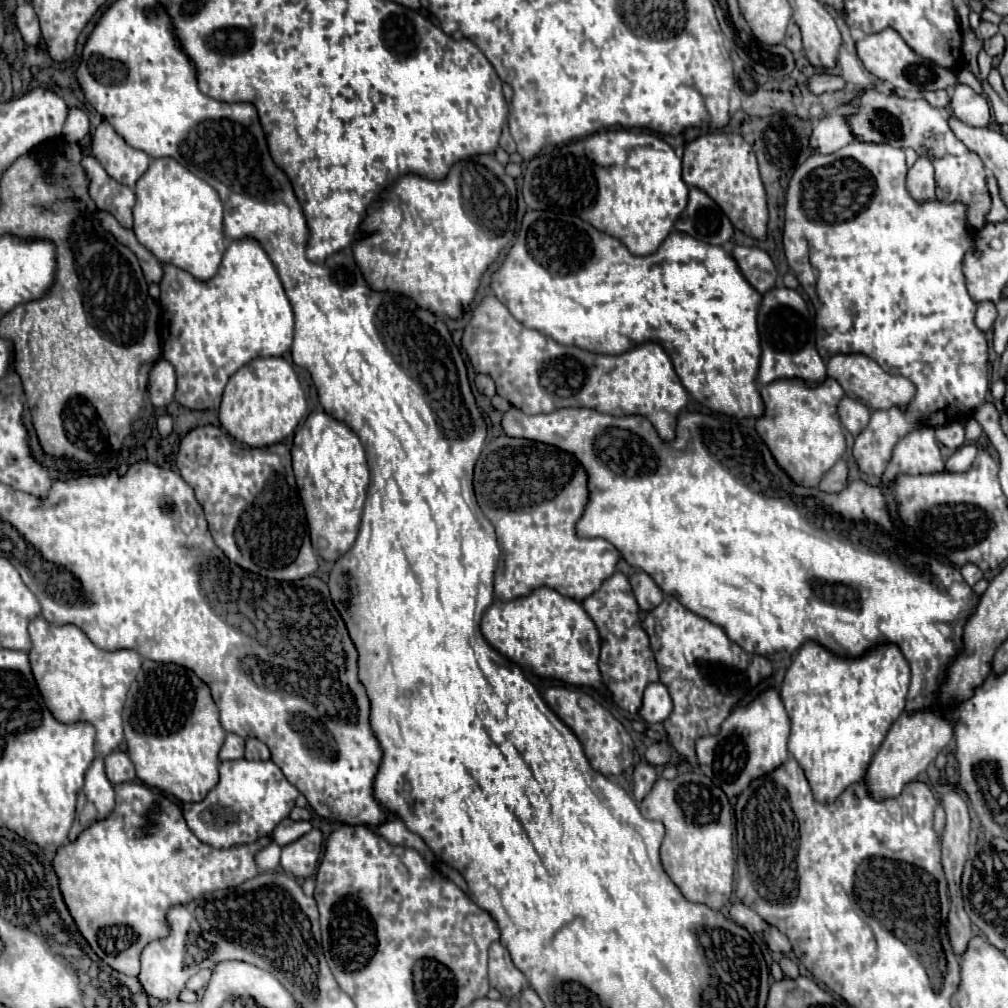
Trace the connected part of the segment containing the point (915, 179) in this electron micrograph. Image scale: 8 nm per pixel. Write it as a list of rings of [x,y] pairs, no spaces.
[[[919,156],[907,176],[907,188],[917,200],[935,198],[935,168],[929,156]]]

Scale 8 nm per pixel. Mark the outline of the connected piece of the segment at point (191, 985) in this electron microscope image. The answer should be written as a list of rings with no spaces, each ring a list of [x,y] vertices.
[[[199,970],[199,974],[195,974],[195,976],[187,982],[187,988],[199,992],[199,990],[203,990],[203,988],[207,986],[209,978],[211,978],[211,970]]]

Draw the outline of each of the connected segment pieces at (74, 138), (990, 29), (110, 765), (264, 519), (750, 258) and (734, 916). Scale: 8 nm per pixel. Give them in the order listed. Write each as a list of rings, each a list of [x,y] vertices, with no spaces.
[[[69,106],[69,114],[63,126],[63,138],[67,138],[69,142],[81,142],[87,134],[89,134],[87,114],[77,106]]]
[[[981,20],[979,28],[977,28],[975,32],[977,32],[977,36],[979,36],[981,40],[987,40],[987,38],[991,38],[993,34],[999,32],[999,26],[997,26],[997,24],[991,24],[991,22],[987,22],[987,20]]]
[[[121,750],[111,752],[105,758],[105,772],[111,784],[121,784],[121,782],[131,782],[135,780],[135,768],[129,760],[129,756]]]
[[[197,426],[189,430],[189,434],[179,442],[177,468],[201,504],[217,548],[223,550],[229,560],[237,562],[249,572],[275,580],[299,580],[317,572],[319,562],[309,540],[305,510],[297,492],[291,468],[291,452],[287,444],[277,442],[273,446],[249,448],[231,440],[231,436],[221,426]]]
[[[737,246],[733,248],[733,258],[737,260],[743,276],[755,286],[755,290],[765,294],[775,286],[777,268],[765,250]]]
[[[737,902],[737,904],[731,906],[729,916],[731,916],[731,920],[733,920],[735,924],[743,926],[743,928],[745,928],[747,932],[751,932],[751,934],[763,932],[763,930],[767,928],[767,922],[763,922],[763,918],[759,918],[759,914],[757,914],[755,910],[747,908],[747,906],[741,904],[741,902]]]

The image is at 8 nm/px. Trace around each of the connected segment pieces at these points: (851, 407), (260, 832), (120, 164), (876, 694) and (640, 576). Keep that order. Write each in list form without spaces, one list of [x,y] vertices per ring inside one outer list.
[[[843,398],[839,404],[839,416],[841,416],[841,424],[853,434],[861,434],[865,430],[865,426],[869,424],[869,410],[853,400],[853,398]]]
[[[229,760],[219,766],[221,780],[201,802],[183,804],[183,816],[193,834],[213,848],[231,848],[239,844],[251,844],[257,838],[271,834],[273,828],[289,818],[295,806],[299,790],[287,782],[285,774],[275,762],[251,762]]]
[[[107,120],[97,126],[91,138],[91,152],[111,178],[129,188],[135,186],[135,182],[143,176],[151,162],[151,158],[143,150],[133,150],[131,146],[127,146]]]
[[[807,642],[797,652],[781,684],[781,700],[791,718],[789,752],[803,768],[813,796],[819,802],[833,802],[847,786],[861,782],[867,766],[881,746],[887,730],[905,710],[905,698],[909,688],[909,666],[901,650],[893,644],[877,646],[861,658],[847,660],[831,654],[817,642]]]
[[[637,570],[629,580],[641,610],[653,610],[655,606],[659,606],[659,602],[663,600],[663,592],[649,574],[645,574],[643,570]]]

